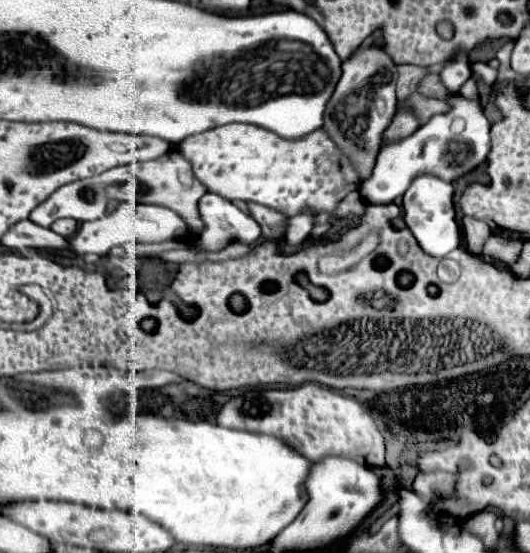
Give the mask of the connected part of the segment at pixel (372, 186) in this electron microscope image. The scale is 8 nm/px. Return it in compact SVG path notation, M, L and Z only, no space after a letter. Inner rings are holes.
M459 94L450 96L446 101L451 107L449 113L433 115L427 125L415 131L415 135L409 135L407 139L399 139L381 147L373 177L369 179L369 183L361 183L359 187L359 193L367 203L391 203L395 197L401 197L407 191L415 175L433 173L445 181L453 181L473 171L477 165L485 161L491 149L489 145L491 125L484 116L480 102L468 100ZM471 131L475 135L471 135ZM455 141L457 141L457 151L453 153L451 145Z

